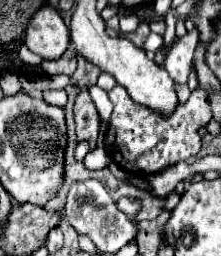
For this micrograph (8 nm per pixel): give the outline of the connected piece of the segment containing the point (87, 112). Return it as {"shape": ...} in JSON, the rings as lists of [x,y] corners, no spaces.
{"shape":[[[80,89],[74,103],[74,123],[76,123],[76,141],[88,141],[90,151],[96,149],[98,139],[98,111],[90,99],[88,89]]]}

